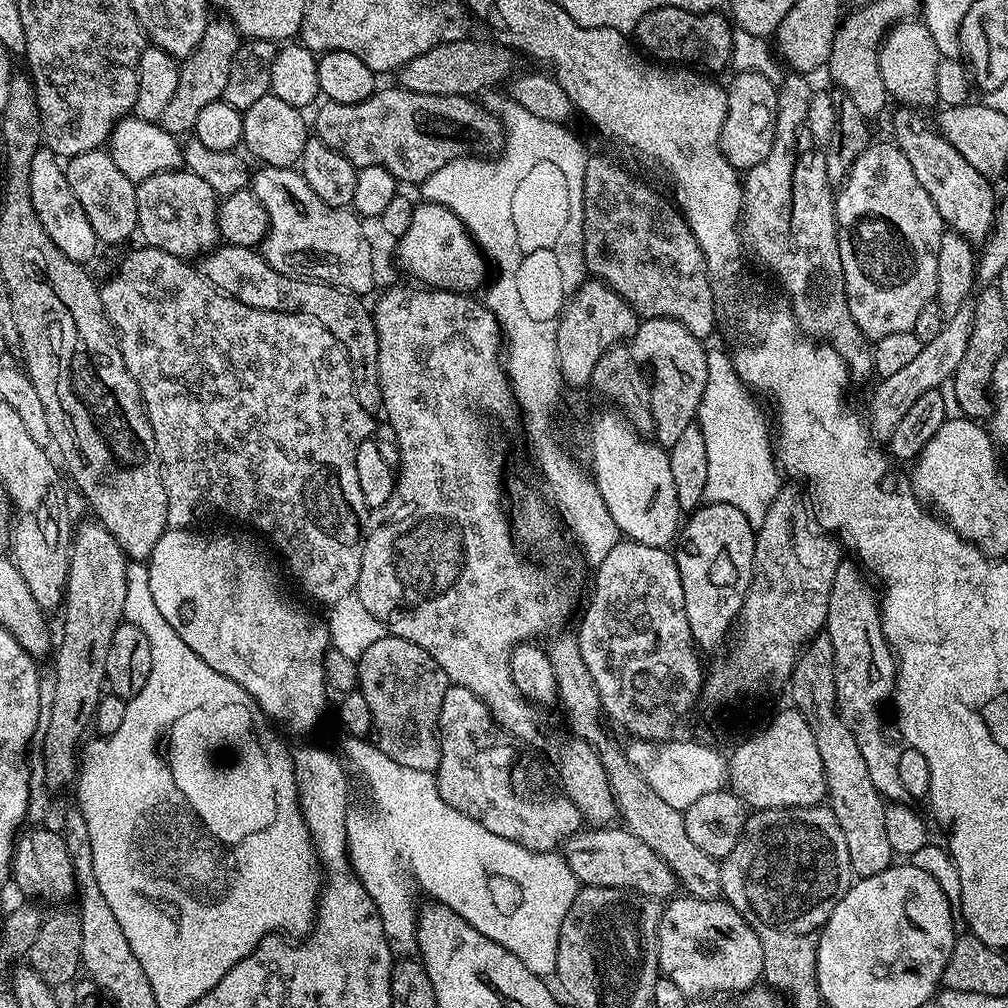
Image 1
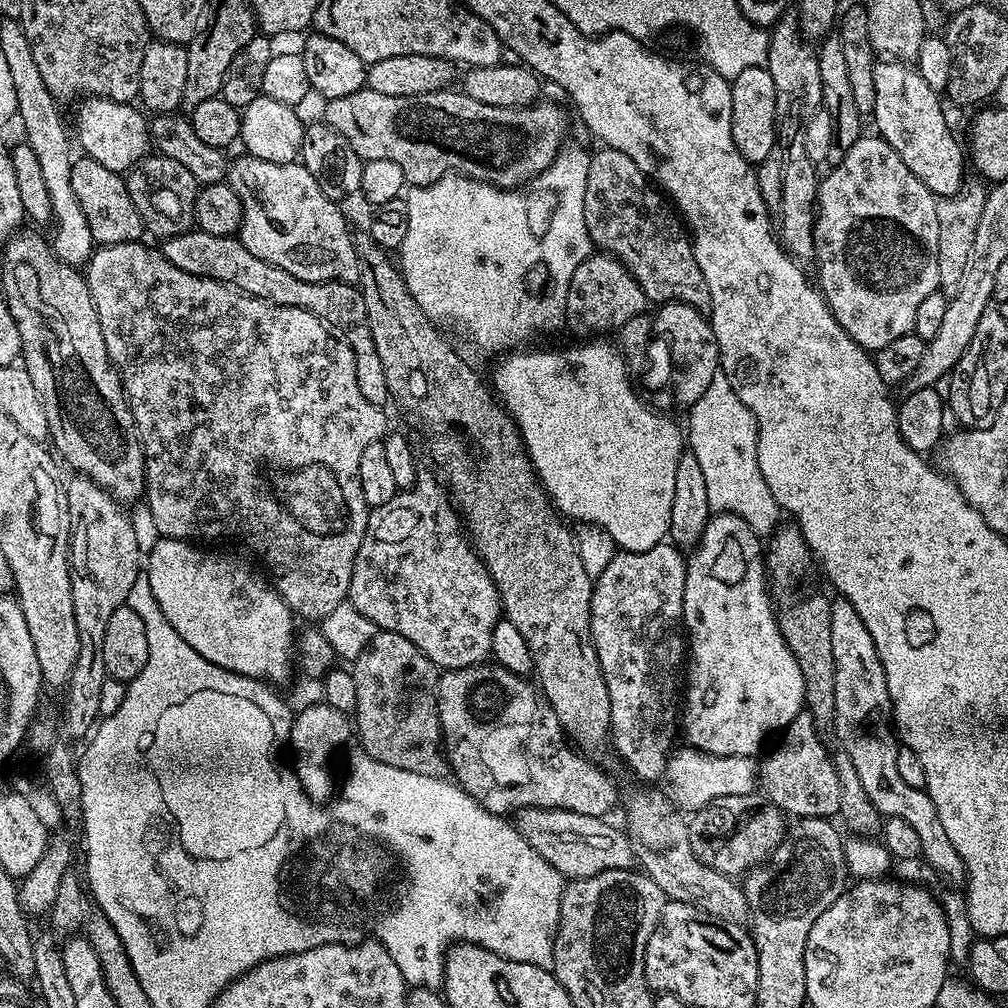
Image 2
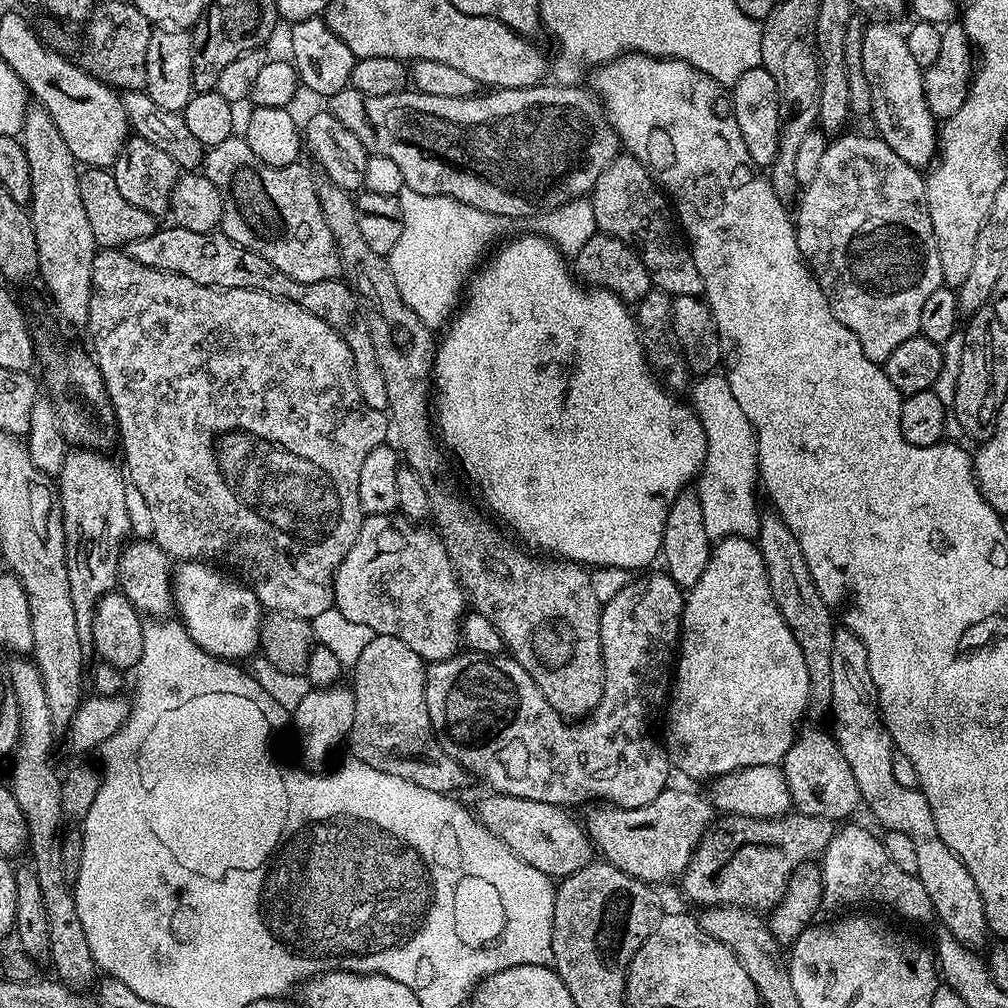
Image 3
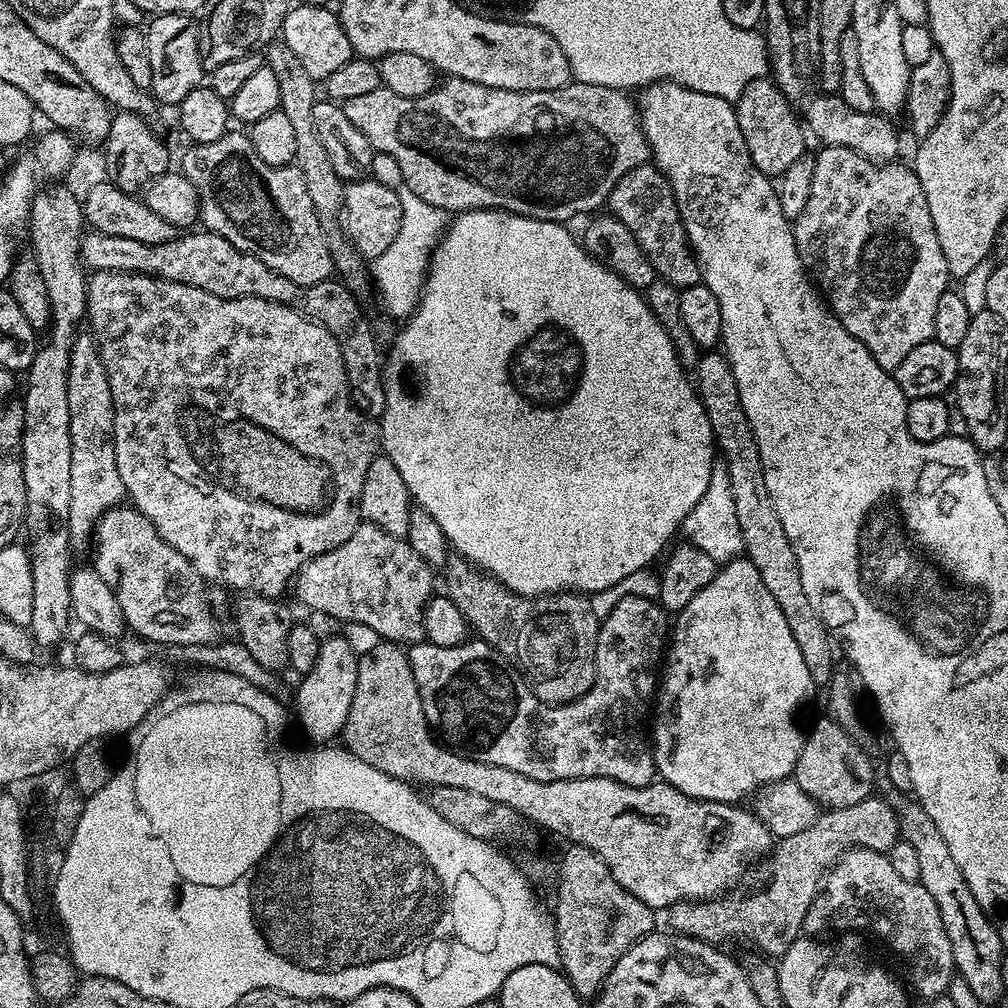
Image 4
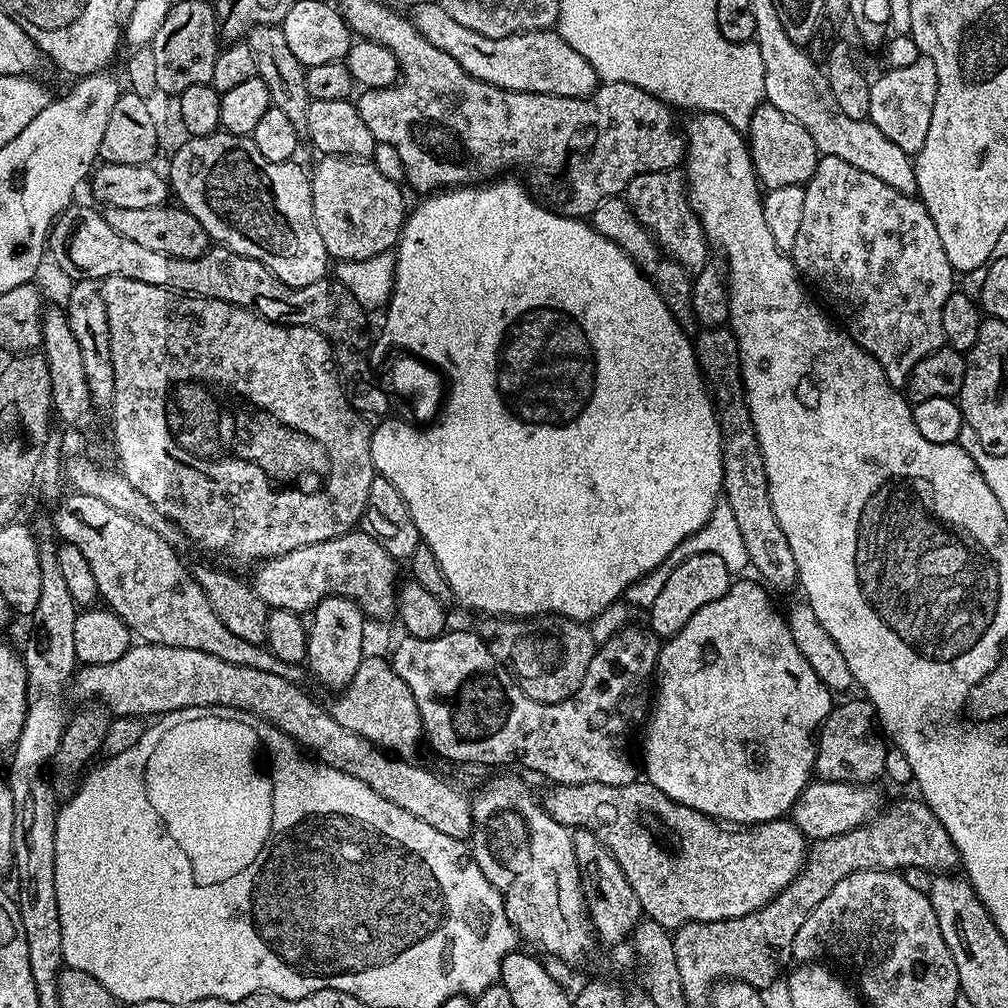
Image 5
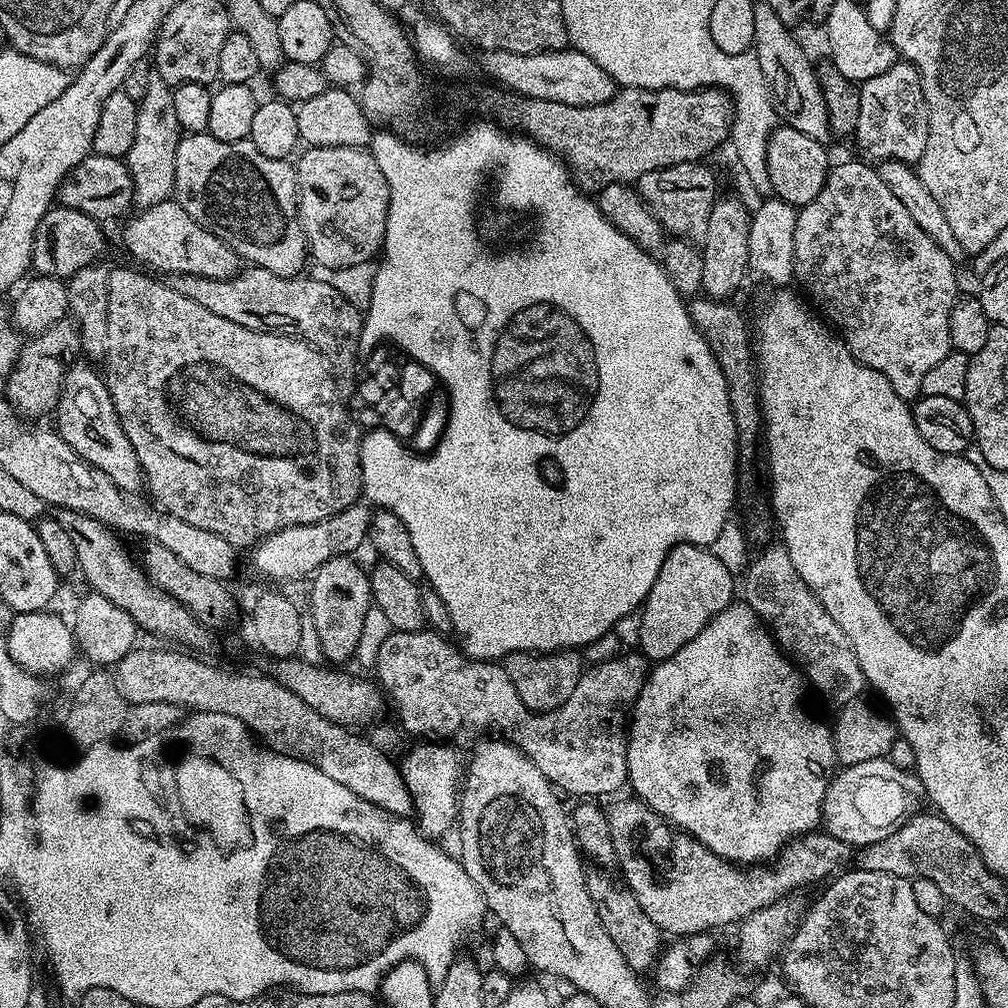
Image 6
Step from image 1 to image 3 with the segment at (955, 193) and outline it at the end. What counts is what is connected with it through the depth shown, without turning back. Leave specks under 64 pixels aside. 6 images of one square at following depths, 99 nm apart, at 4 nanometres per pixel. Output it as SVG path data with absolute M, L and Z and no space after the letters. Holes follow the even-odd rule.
M892 22L869 23L864 30L862 42L862 74L866 74L866 82L870 82L870 102L872 103L871 123L876 123L875 131L881 140L910 166L921 170L927 169L938 155L938 121L932 111L926 106L924 93L924 74L914 62L913 55L907 45L907 35L895 28Z

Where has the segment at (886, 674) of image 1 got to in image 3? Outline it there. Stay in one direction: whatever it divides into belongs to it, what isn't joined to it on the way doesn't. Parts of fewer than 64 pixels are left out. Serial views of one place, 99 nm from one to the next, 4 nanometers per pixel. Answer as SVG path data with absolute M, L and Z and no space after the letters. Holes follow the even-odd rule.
M836 628L834 654L830 654L830 674L834 674L830 731L842 754L846 754L846 762L850 762L863 807L872 811L881 829L906 834L914 841L918 861L918 870L914 874L922 886L926 886L926 894L930 894L935 919L940 919L939 923L948 928L958 942L970 949L982 949L984 939L990 936L982 894L978 894L978 886L974 886L970 870L966 870L954 850L942 842L942 834L938 834L938 826L934 826L934 810L930 810L930 802L924 793L919 788L901 786L894 778L894 745L876 702L868 651L849 628Z

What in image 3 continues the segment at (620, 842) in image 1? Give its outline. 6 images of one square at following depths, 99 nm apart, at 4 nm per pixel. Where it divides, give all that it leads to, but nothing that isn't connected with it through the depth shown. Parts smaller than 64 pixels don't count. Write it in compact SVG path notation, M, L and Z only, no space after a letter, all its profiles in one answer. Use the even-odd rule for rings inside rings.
M489 791L487 795L474 804L476 819L482 821L492 834L502 838L502 842L506 842L506 846L510 846L510 850L522 858L522 862L530 862L530 866L553 878L569 876L582 870L582 866L593 863L592 840L585 825L581 821L579 824L568 813L571 811L550 802L507 796L505 792Z

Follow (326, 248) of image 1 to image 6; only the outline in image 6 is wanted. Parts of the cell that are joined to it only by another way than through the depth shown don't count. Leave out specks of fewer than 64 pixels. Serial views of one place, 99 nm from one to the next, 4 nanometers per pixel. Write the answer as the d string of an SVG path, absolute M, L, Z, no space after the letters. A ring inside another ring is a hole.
M208 131L181 135L178 158L174 158L174 199L186 210L186 214L190 214L190 218L194 218L204 228L209 228L215 236L222 238L222 242L229 244L241 261L247 262L249 265L265 268L279 276L299 277L303 273L300 271L303 270L304 263L306 263L305 268L309 263L308 240L304 237L304 227L300 224L300 210L296 194L296 169L288 160L266 158L266 154L259 152L258 146L254 146L249 139L238 142L222 142L211 136Z

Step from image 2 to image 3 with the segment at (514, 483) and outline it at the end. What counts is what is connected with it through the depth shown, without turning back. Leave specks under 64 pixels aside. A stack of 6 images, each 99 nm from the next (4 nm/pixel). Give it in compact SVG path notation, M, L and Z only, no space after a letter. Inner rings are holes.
M327 182L317 183L316 193L318 206L322 206L322 218L326 218L326 226L330 226L330 234L334 234L334 246L338 246L342 279L352 289L356 301L360 303L364 321L370 330L370 338L374 342L374 354L378 354L378 370L382 370L386 378L387 411L390 413L390 424L394 429L394 440L396 436L395 443L398 445L399 455L403 463L412 468L414 474L418 474L418 478L422 478L422 486L426 486L426 494L432 507L431 519L436 520L435 531L446 546L446 554L450 554L452 568L460 579L467 603L475 612L482 614L482 618L489 620L494 630L498 630L507 655L516 660L518 666L522 666L522 670L530 674L530 678L534 678L538 690L542 690L546 702L550 702L555 712L559 712L565 718L587 717L588 713L593 712L598 706L604 689L604 659L600 641L602 605L598 598L594 598L594 586L589 569L573 564L570 560L559 558L535 560L534 557L527 556L532 554L523 547L515 548L510 541L503 540L499 532L501 529L487 515L479 516L475 506L467 504L456 493L456 488L448 477L449 461L445 453L434 443L434 436L430 431L433 329L427 328L418 318L418 314L414 314L414 310L410 310L406 302L402 302L398 286L394 286L394 274L390 274L387 259L374 254L374 250L370 250L370 245L366 243L366 238L362 238L362 229L358 227L360 214L356 210L353 193Z

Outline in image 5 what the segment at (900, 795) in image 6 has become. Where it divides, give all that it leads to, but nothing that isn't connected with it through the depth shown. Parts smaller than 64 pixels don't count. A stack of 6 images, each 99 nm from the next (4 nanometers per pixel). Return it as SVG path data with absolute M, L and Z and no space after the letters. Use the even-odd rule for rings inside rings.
M817 779L805 786L804 793L792 808L790 819L809 841L819 842L826 838L834 838L838 834L846 834L858 826L867 824L881 808L880 792L871 783L847 784Z

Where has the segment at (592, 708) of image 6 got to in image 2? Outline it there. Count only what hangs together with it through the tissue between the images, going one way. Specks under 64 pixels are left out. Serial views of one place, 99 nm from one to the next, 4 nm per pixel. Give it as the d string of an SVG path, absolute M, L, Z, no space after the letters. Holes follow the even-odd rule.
M661 542L641 552L617 551L610 566L595 577L592 586L592 640L598 645L600 665L610 694L610 733L614 752L628 763L640 782L656 782L668 770L668 758L674 751L672 739L678 736L678 709L682 704L682 673L686 668L684 630L684 591L688 565L681 549ZM495 662L450 668L441 675L436 695L438 718L442 747L455 783L495 816L507 817L526 808L557 808L574 814L607 817L616 804L615 782L600 769L597 761L573 747L548 701L528 683L525 677Z

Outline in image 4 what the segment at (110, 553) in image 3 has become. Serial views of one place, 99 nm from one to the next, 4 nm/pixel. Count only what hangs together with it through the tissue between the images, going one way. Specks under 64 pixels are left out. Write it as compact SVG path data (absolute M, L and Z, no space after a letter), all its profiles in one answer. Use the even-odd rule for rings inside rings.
M88 334L77 335L70 352L68 367L68 397L70 398L70 542L77 553L89 551L100 519L112 508L125 503L126 493L122 486L122 474L118 474L116 443L112 437L114 430L114 398L110 394L110 378L100 357L100 348Z

